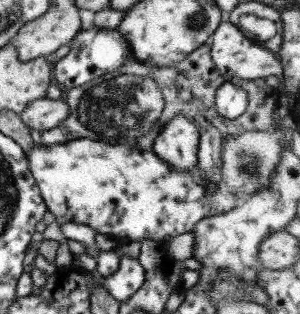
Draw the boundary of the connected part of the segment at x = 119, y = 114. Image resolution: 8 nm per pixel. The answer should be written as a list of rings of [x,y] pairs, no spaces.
[[[209,41],[171,67],[149,67],[128,55],[119,70],[69,89],[65,100],[69,115],[49,131],[40,132],[40,144],[49,147],[79,138],[89,138],[108,144],[129,147],[135,145],[148,151],[156,138],[155,133],[160,131],[171,117],[177,115],[193,121],[199,132],[204,131],[207,125],[215,125],[222,140],[240,134],[240,131],[272,131],[273,108],[278,102],[278,90],[266,86],[261,79],[228,78],[229,84],[245,90],[248,101],[243,114],[231,120],[220,116],[214,108],[215,92],[225,82],[226,78],[211,67]]]

